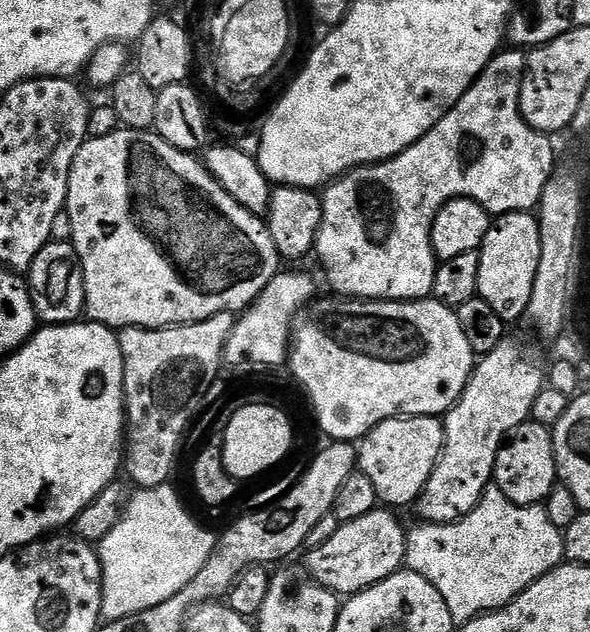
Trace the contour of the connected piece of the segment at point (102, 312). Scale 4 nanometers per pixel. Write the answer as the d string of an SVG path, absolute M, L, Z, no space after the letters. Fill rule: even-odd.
M120 128L109 132L109 136L100 138L88 137L83 147L73 160L73 168L69 172L69 188L65 211L72 224L70 243L74 246L81 272L85 280L85 304L83 312L86 321L100 322L102 326L122 328L124 326L140 326L146 330L160 330L163 326L186 326L189 322L200 322L209 316L217 316L221 312L238 315L261 296L265 284L280 273L281 259L273 240L269 236L264 219L258 214L251 214L217 180L207 171L206 165L199 162L194 153L173 148L161 135L146 130L129 130Z

